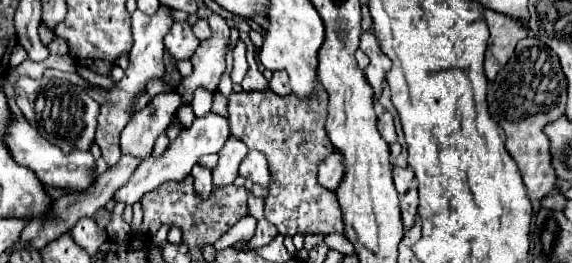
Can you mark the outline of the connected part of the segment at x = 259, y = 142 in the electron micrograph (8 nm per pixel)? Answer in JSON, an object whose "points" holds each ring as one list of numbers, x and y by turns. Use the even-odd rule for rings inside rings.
{"points":[[317,84,317,92,309,100,297,100,297,96,277,96,271,90,261,92,239,92,229,96,229,126,231,134,239,140,245,140,249,150,259,150,265,154,269,172,271,172,271,186,269,198,265,200,265,218,273,222,283,236,295,234,329,234,329,232,343,232,341,208,335,198,335,192,325,190,317,184,317,166,325,158,327,152,333,152,329,146,329,138,325,134,325,118,327,118,327,92,321,84]]}

